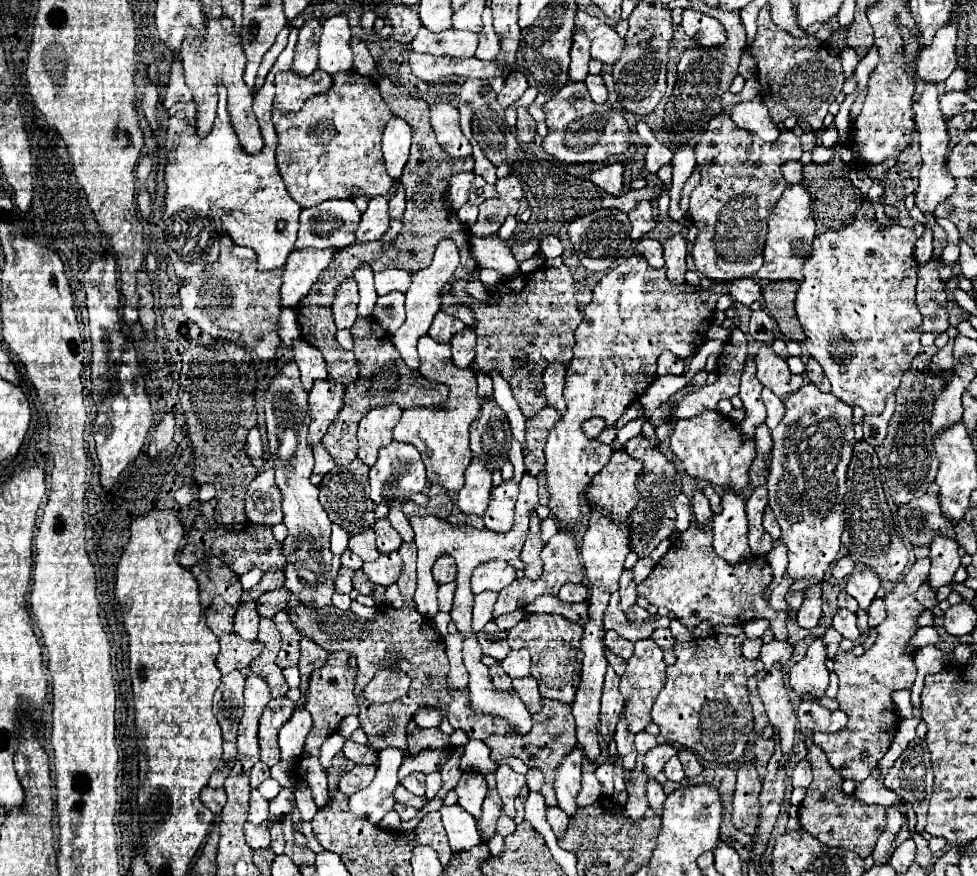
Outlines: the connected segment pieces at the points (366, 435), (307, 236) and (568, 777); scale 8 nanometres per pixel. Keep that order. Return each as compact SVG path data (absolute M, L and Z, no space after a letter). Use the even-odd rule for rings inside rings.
M396 404L370 410L358 424L358 460L372 466L380 446L392 442L392 428L398 424L402 410Z
M326 200L300 214L296 248L350 246L360 222L360 212L352 200Z
M576 746L572 748L560 762L560 766L556 768L556 798L558 798L558 806L572 816L576 812L576 794L580 790L580 764L584 760L584 752Z

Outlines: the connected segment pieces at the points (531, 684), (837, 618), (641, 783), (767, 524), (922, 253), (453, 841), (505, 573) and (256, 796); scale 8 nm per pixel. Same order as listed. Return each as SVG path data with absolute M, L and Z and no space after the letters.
M532 676L516 678L512 681L516 694L526 702L526 708L534 714L540 712L540 692L538 692L538 682Z
M838 610L832 618L832 628L836 628L844 638L858 642L860 638L860 630L856 626L856 614L850 610Z
M646 774L638 776L636 782L630 782L630 776L626 776L626 792L628 792L628 802L624 806L626 816L630 818L630 822L638 824L646 812L648 812L648 800L646 800Z
M770 508L764 510L764 530L766 530L774 540L778 540L778 536L780 536L780 526L778 526L778 522L776 522L776 518L774 518L774 514L772 514Z
M926 226L926 232L916 242L916 258L922 258L922 264L926 264L932 258L932 230Z
M442 806L440 818L444 824L444 830L448 834L448 842L452 852L464 852L472 850L476 844L480 844L480 834L476 830L476 820L472 814L468 814L462 806Z
M490 560L480 564L472 574L472 592L480 594L484 590L500 592L516 580L516 570L504 560Z
M252 790L246 820L252 824L262 824L266 818L268 818L268 800L258 790Z

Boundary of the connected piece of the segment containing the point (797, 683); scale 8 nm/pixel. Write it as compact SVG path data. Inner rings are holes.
M814 638L806 650L806 656L790 668L790 686L798 696L806 692L818 698L824 696L830 678L830 672L824 666L826 660L826 642L822 638Z

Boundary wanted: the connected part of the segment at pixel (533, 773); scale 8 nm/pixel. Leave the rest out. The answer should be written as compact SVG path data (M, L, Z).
M530 768L528 774L526 774L526 784L530 790L540 790L542 784L544 784L544 776L540 774L540 770L536 768Z

